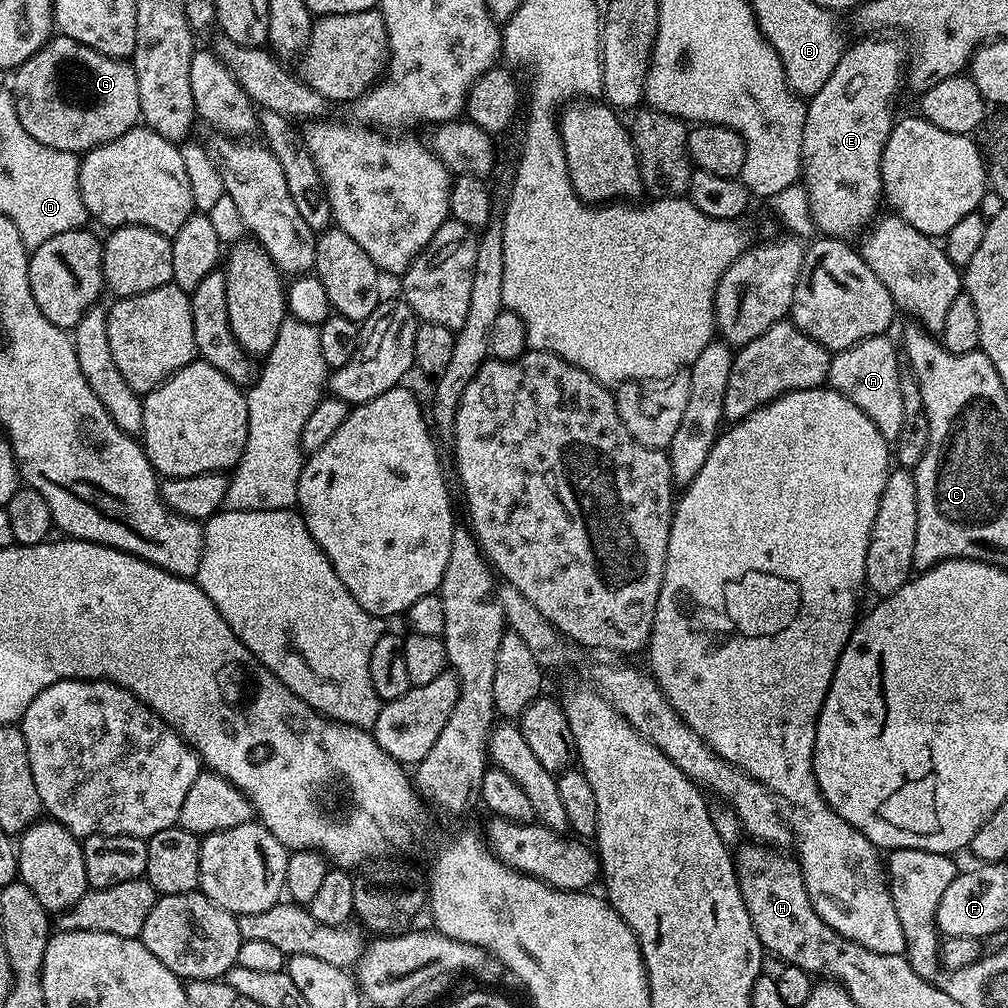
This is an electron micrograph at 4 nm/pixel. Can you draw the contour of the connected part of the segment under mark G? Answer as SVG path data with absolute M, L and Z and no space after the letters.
M53 35L48 43L44 44L31 56L31 58L19 68L15 69L16 76L10 83L10 91L14 99L16 99L16 109L18 110L18 122L22 122L22 127L26 129L26 134L30 134L30 138L38 138L38 142L42 142L42 146L54 146L54 150L66 150L83 154L97 148L103 144L110 143L114 138L118 138L122 134L126 134L134 127L137 127L140 120L140 99L138 98L138 78L136 72L132 69L131 63L127 59L117 58L115 56L107 56L98 50L94 50L90 46L82 46L82 42L74 42L69 36Z

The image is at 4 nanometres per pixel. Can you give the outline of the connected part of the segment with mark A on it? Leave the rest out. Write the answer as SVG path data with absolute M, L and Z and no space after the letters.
M887 335L871 336L835 353L830 362L826 384L835 392L841 392L850 402L854 402L854 406L858 406L858 410L862 410L862 414L866 414L866 418L870 418L870 422L878 426L885 440L895 442L898 430L902 430L902 356L897 345L895 348L888 339Z

